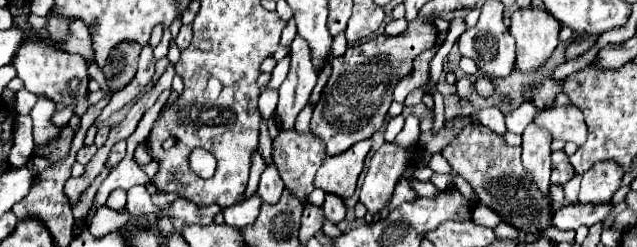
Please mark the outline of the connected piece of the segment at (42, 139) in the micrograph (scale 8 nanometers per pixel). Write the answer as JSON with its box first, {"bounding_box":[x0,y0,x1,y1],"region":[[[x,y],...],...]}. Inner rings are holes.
{"bounding_box":[31,98,61,148],"region":[[[39,98],[35,108],[31,110],[33,118],[33,138],[35,138],[35,148],[47,146],[51,140],[57,140],[61,134],[61,126],[53,124],[53,114],[55,114],[55,104]]]}

